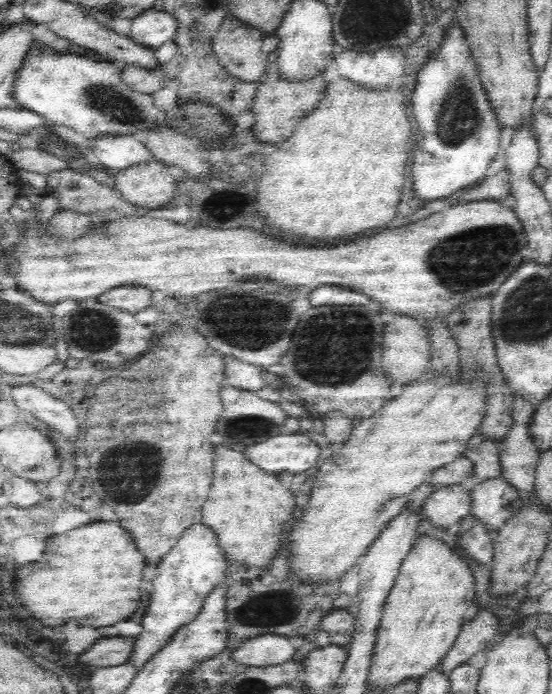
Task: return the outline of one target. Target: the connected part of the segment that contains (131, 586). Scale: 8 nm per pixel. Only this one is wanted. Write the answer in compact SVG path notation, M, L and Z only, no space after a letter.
M110 516L110 518L102 520L102 518L99 517L95 522L89 523L88 526L74 528L70 530L70 532L66 532L66 534L50 536L50 538L46 540L45 546L44 554L42 554L36 562L32 562L32 564L24 564L24 566L18 566L18 570L16 570L16 582L14 582L14 594L16 594L16 598L20 600L20 604L24 604L24 606L30 610L30 614L32 614L40 624L44 624L46 628L64 626L68 620L76 620L80 626L113 626L117 622L127 621L128 618L134 614L132 610L137 610L141 606L140 588L138 588L138 586L140 586L140 582L142 582L142 568L147 567L144 566L144 555L141 552L138 552L136 543L132 542L132 536L128 536L127 531L124 532L124 529L120 528L120 525L115 518Z

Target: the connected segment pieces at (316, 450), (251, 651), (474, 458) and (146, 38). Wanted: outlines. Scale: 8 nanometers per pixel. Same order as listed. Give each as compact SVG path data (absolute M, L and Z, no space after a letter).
M304 430L298 434L276 435L246 449L246 457L260 469L274 474L300 474L319 465L321 448Z
M272 634L250 638L232 652L231 659L245 668L281 665L298 658L290 641L290 638Z
M476 432L467 442L463 456L473 462L473 476L478 482L501 476L500 442Z
M152 8L132 19L130 34L136 44L155 50L166 42L174 42L177 30L174 15Z

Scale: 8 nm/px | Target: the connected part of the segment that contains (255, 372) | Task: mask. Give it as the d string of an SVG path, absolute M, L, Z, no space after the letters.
M225 357L224 365L225 384L251 393L260 390L266 383L262 379L259 366L242 362L234 357Z

